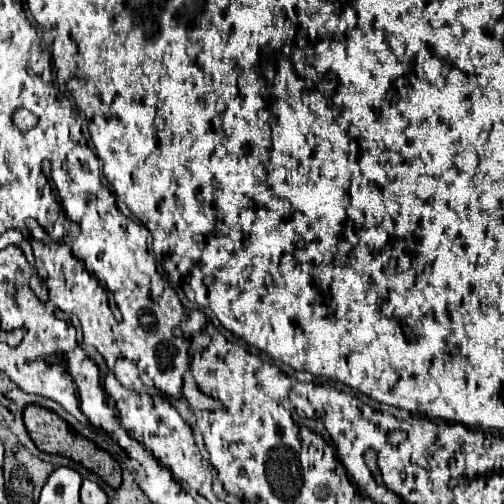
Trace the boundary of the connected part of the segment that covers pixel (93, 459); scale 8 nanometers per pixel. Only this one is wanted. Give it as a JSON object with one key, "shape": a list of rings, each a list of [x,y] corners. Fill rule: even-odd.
{"shape":[[[27,406],[25,412],[23,412],[23,420],[25,420],[25,428],[31,436],[31,440],[35,442],[35,446],[41,450],[41,452],[49,452],[49,454],[61,454],[61,456],[67,456],[79,464],[83,464],[87,470],[91,470],[93,474],[97,474],[105,484],[109,484],[111,488],[119,488],[121,486],[121,468],[119,464],[111,458],[109,452],[97,448],[91,440],[83,438],[81,434],[77,434],[65,420],[61,420],[55,412],[43,408],[43,406]]]}

